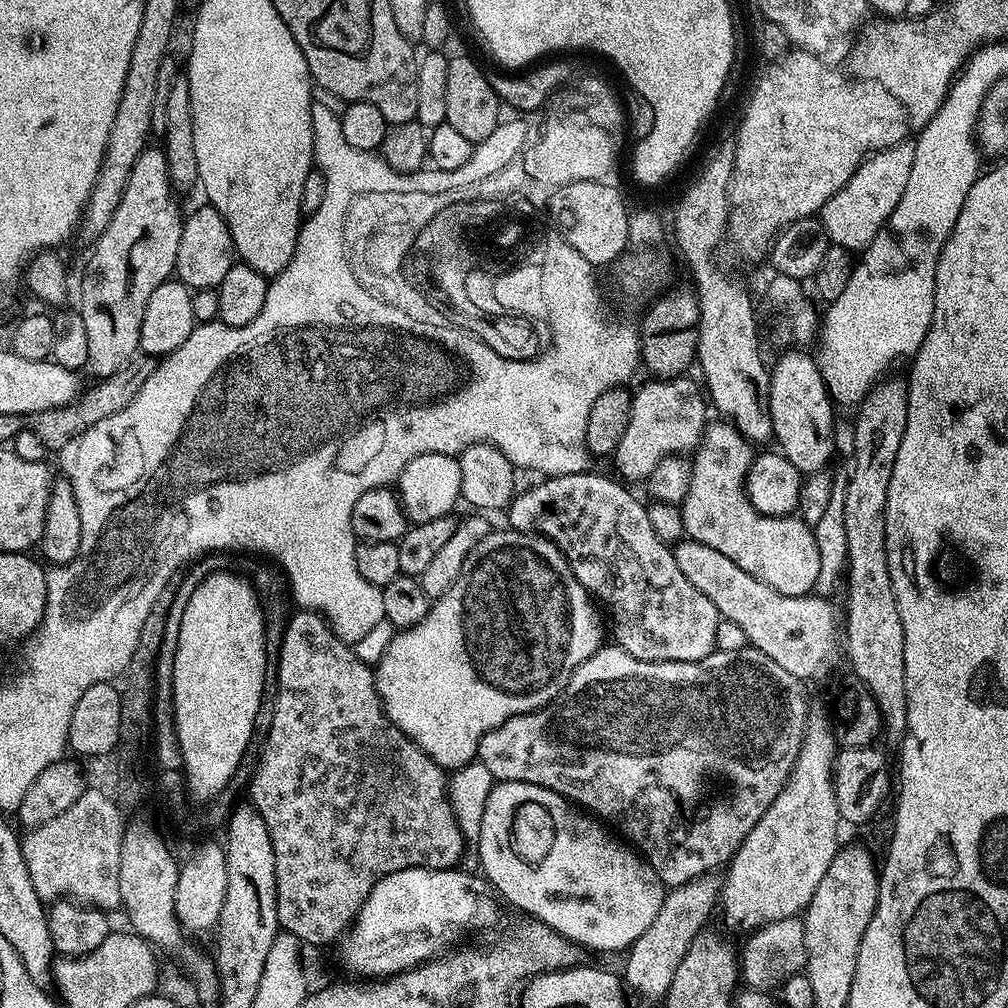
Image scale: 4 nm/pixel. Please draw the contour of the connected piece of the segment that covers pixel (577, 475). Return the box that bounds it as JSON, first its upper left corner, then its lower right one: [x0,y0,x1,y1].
[506,470,722,662]

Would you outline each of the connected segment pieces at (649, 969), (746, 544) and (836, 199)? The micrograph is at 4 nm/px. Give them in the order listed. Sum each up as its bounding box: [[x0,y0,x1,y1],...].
[[622,874,721,1001],[679,418,820,595],[818,142,915,250]]

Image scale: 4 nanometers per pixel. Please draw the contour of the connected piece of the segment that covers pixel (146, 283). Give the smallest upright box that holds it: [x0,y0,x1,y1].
[78,146,182,378]

